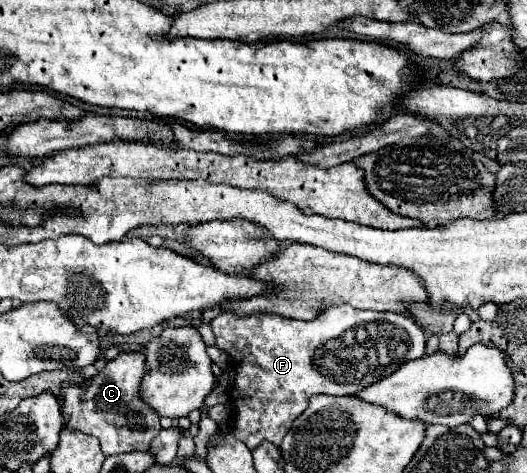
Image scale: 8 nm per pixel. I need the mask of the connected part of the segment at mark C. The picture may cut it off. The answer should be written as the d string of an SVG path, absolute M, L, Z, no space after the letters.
M122 353L108 361L100 375L92 377L86 387L66 387L62 413L66 415L66 427L82 431L100 441L106 457L128 451L148 451L152 439L160 433L160 419L142 403L138 387L144 375L144 353Z

